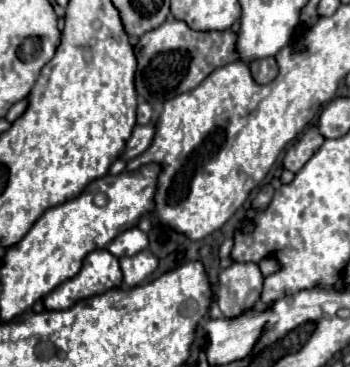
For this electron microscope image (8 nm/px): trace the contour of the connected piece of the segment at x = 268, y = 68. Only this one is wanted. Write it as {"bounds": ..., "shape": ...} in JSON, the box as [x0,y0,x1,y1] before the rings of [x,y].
{"bounds":[248,58,278,84],"shape":[[[264,58],[264,60],[256,60],[248,64],[254,76],[256,84],[268,84],[278,76],[278,64],[274,58]]]}

